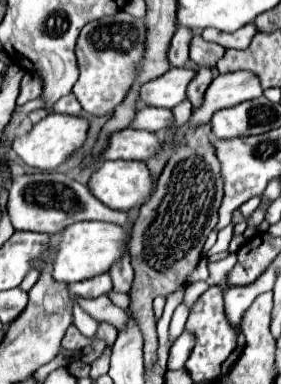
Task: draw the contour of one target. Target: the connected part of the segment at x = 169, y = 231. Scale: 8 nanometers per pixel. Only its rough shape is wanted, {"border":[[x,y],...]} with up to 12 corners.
{"border":[[211,123],[185,133],[131,227],[129,315],[157,359],[153,299],[197,267],[223,177]]}

